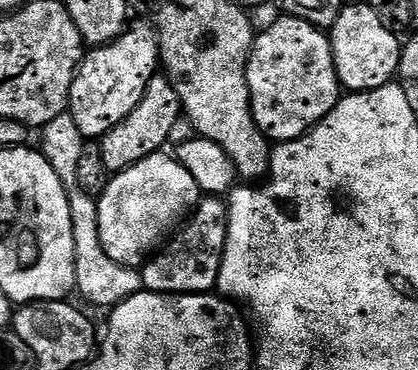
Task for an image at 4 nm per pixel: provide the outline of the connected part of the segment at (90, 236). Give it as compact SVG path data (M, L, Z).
M69 112L60 114L52 123L41 126L42 145L40 151L52 163L52 171L60 179L60 183L68 193L68 203L72 211L72 239L76 243L76 263L74 264L74 284L79 293L90 305L99 305L103 311L127 301L132 295L143 292L142 274L137 268L116 263L116 259L108 259L108 251L100 243L98 230L98 207L95 198L80 191L80 182L76 179L76 166L80 159L80 151L84 151L86 141L80 127L70 118Z

